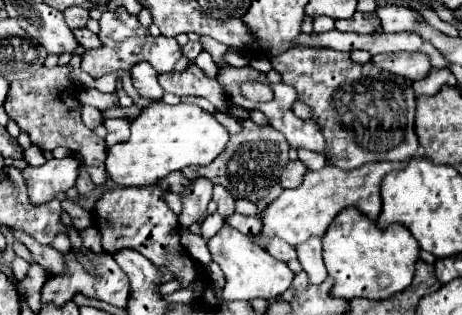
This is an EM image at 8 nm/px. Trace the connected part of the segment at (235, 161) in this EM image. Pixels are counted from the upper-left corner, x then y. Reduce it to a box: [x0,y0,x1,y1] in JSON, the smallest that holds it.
[182,120,288,202]

